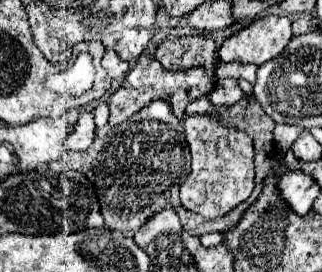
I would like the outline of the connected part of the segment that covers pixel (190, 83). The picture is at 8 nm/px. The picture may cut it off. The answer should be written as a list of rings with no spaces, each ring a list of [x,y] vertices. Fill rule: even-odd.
[[[142,56],[138,58],[138,62],[132,66],[132,70],[126,74],[122,86],[106,100],[108,108],[110,108],[110,120],[108,124],[110,126],[116,126],[116,124],[122,124],[124,120],[128,120],[132,114],[136,114],[138,110],[142,110],[148,102],[152,100],[170,100],[172,102],[172,110],[174,110],[174,116],[176,118],[182,118],[184,120],[184,110],[190,102],[202,98],[202,96],[208,96],[210,92],[214,90],[214,82],[212,78],[204,72],[204,68],[190,68],[186,72],[172,72],[172,70],[166,70],[156,58],[152,56]]]

